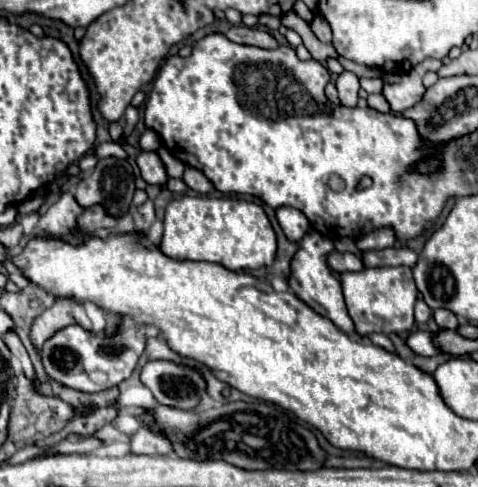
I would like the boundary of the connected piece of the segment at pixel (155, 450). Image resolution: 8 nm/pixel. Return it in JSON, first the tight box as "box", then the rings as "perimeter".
{"box":[129,427,173,455],"perimeter":[[[147,427],[131,435],[129,449],[133,455],[171,455],[173,453],[171,443],[163,435],[157,435]]]}

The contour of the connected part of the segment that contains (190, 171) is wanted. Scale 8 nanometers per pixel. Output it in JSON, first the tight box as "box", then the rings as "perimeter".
{"box":[183,167,213,193],"perimeter":[[[187,167],[185,169],[185,175],[183,175],[183,181],[189,189],[193,189],[195,193],[209,193],[213,189],[213,185],[207,181],[207,177],[195,169],[195,167]]]}

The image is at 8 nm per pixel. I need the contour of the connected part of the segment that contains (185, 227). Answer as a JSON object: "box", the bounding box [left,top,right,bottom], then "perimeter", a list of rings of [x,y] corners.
{"box":[159,197,277,271],"perimeter":[[[181,197],[165,209],[165,233],[159,249],[181,261],[209,261],[229,271],[259,269],[276,258],[277,238],[261,205],[237,199]]]}

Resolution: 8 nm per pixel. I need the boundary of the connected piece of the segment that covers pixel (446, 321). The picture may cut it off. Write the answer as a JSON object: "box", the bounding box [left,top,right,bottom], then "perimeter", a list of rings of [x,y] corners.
{"box":[433,309,459,329],"perimeter":[[[435,309],[433,319],[439,325],[439,329],[455,329],[459,325],[457,317],[449,309]]]}

